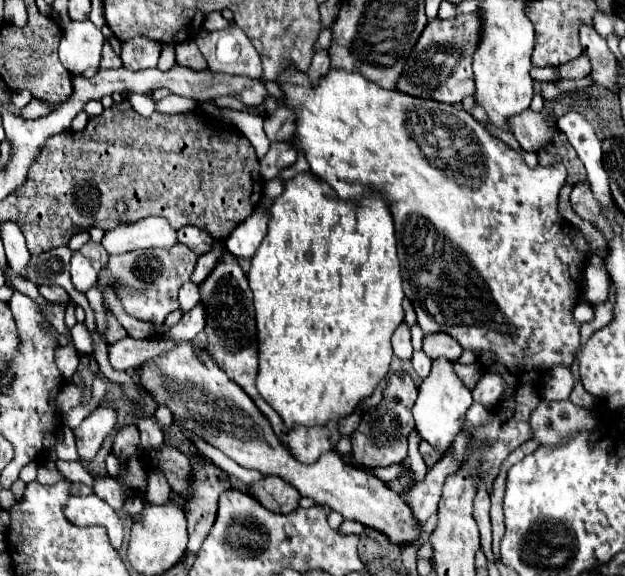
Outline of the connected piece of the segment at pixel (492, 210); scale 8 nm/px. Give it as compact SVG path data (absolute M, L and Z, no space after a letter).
M289 62L283 72L279 72L277 80L275 80L283 92L283 100L275 98L275 96L267 96L265 102L259 106L259 114L263 118L269 118L275 110L279 110L281 106L285 106L287 110L291 110L295 114L295 136L289 140L295 148L303 150L311 172L315 172L321 180L325 180L327 184L331 184L335 188L335 192L339 194L339 198L343 200L359 200L359 196L363 196L365 192L369 192L371 188L377 188L385 194L393 220L395 220L395 230L397 230L397 248L399 248L399 260L401 260L401 276L403 276L403 286L405 286L405 296L411 300L415 312L417 312L417 324L421 326L423 334L437 334L437 332L445 332L449 336L453 336L463 348L469 348L473 352L479 352L479 364L483 364L485 368L499 372L505 376L507 388L505 394L501 396L497 410L484 409L478 403L472 403L466 412L465 422L461 431L471 432L473 440L471 440L471 448L475 448L475 444L479 444L479 440L487 440L489 448L487 448L487 460L483 460L483 472L479 472L479 480L487 480L489 484L495 480L501 462L509 456L509 452L513 452L517 446L521 446L523 442L527 442L531 438L531 428L529 428L529 416L531 412L537 408L539 404L539 390L541 390L541 382L543 376L547 372L541 370L551 370L557 364L571 364L573 362L573 354L579 348L579 322L573 320L573 308L575 304L575 296L581 294L581 282L583 282L583 270L579 264L579 252L573 248L571 238L569 238L569 224L563 222L563 218L557 212L557 196L559 190L567 178L567 172L561 164L555 164L551 168L529 168L523 160L523 156L519 152L515 152L511 146L507 146L505 142L501 142L499 138L495 138L493 134L487 132L487 128L483 128L483 124L479 124L469 112L463 110L463 106L459 104L443 104L437 100L423 100L423 98L415 98L409 96L405 92L399 90L385 90L379 84L373 84L371 80L363 78L359 72L355 74L347 74L344 70L330 69L326 76L319 78L319 82L313 86L309 80L309 74L299 70L293 62Z

